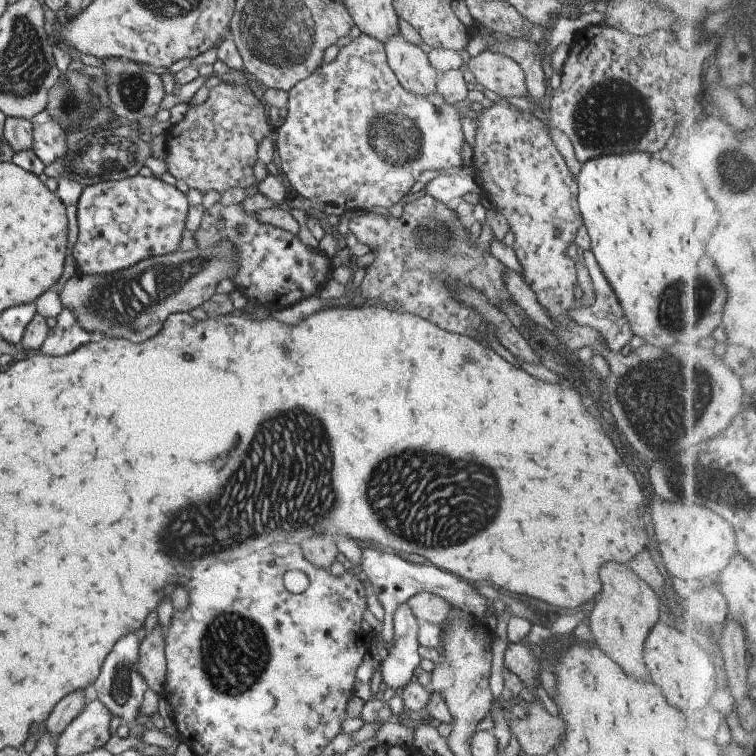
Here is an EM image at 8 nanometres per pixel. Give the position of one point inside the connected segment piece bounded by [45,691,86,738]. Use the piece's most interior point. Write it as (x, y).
(71, 705)

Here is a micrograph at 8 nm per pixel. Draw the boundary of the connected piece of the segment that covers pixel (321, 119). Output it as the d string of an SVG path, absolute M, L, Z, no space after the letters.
M362 33L359 38L343 46L336 59L329 63L322 63L309 77L297 82L288 93L288 114L284 124L277 130L276 140L281 170L292 188L300 196L308 198L315 207L338 204L345 211L367 210L370 212L371 210L379 210L388 213L388 208L392 208L394 204L400 202L405 195L409 194L410 188L416 184L418 177L422 176L422 172L426 172L426 170L448 170L448 168L462 165L460 151L465 140L460 121L463 117L463 112L458 111L454 105L450 106L438 92L433 95L415 95L408 92L400 84L396 74L390 68L383 42L367 34Z

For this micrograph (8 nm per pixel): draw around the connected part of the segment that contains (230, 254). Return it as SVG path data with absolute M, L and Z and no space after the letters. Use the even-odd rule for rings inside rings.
M222 241L215 247L207 249L191 249L189 251L174 251L156 255L141 260L128 268L107 275L73 275L64 285L59 297L63 308L74 314L80 326L89 333L100 332L105 337L125 338L139 343L156 336L165 327L165 320L174 313L189 313L193 308L201 306L212 295L215 286L223 278L231 278L237 272L237 256L239 249L234 249L231 243Z

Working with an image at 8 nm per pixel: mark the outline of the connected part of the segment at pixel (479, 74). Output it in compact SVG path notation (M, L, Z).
M486 49L467 63L478 83L500 97L527 96L527 80L523 68L502 53Z

